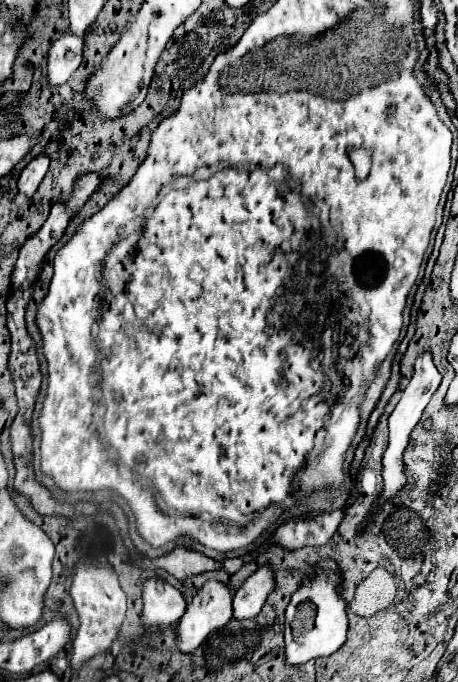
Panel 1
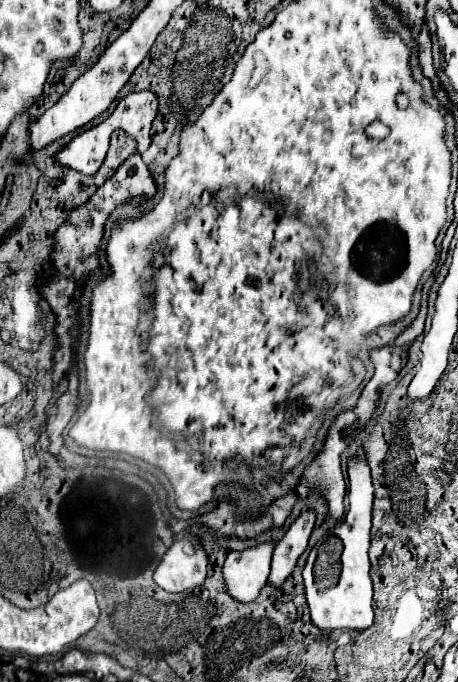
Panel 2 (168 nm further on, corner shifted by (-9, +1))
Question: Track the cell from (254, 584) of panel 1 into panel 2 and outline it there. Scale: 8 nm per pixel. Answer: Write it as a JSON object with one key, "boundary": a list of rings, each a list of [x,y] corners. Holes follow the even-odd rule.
{"boundary":[[[312,509],[302,511],[300,517],[290,525],[286,535],[278,541],[274,555],[272,555],[272,573],[270,573],[270,585],[280,587],[284,579],[292,573],[296,567],[298,557],[308,547],[310,533],[316,523],[316,513]]]}

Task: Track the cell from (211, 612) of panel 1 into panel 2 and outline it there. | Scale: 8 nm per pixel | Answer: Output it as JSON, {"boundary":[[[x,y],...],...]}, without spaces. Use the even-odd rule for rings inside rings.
{"boundary":[[[266,541],[244,551],[230,551],[224,563],[224,581],[230,597],[250,603],[258,597],[270,575],[270,561],[276,541]]]}

